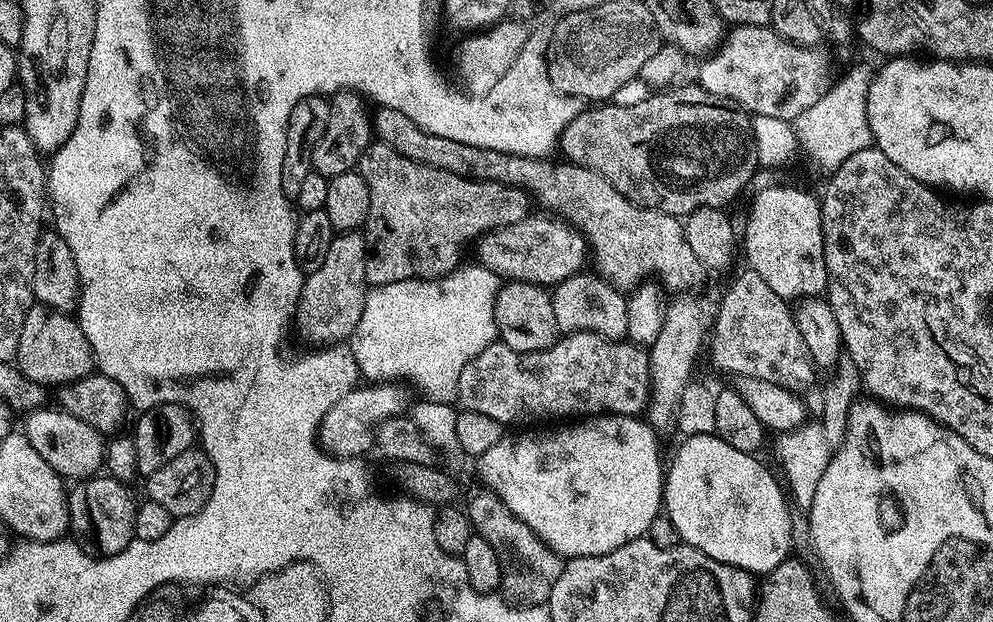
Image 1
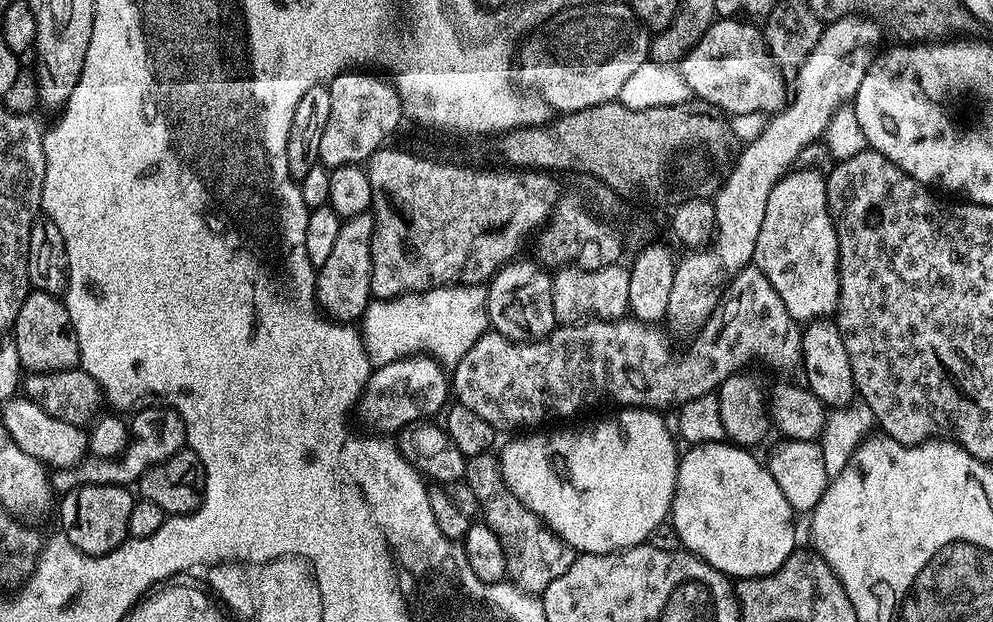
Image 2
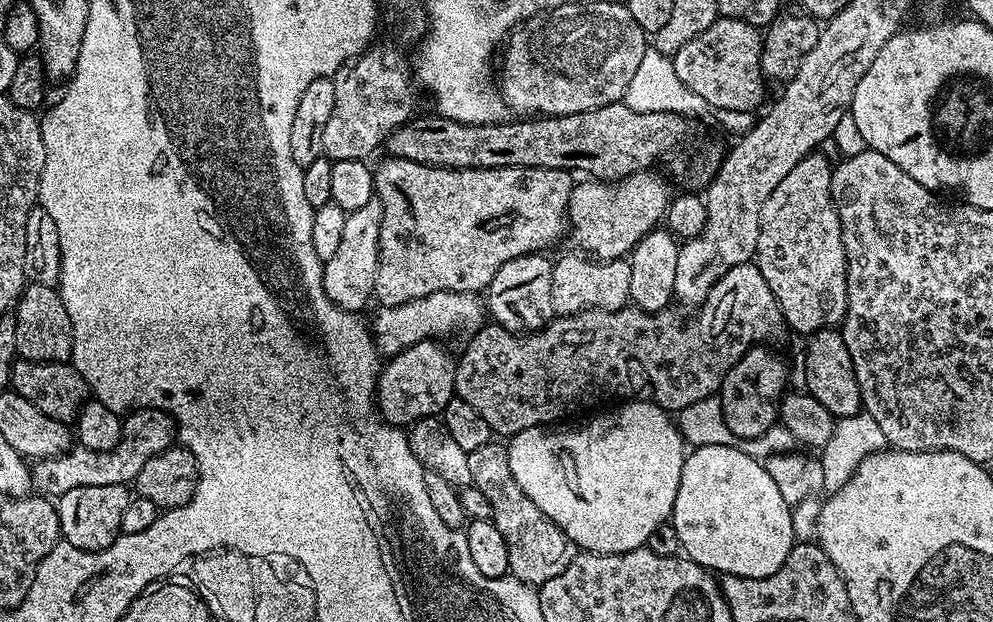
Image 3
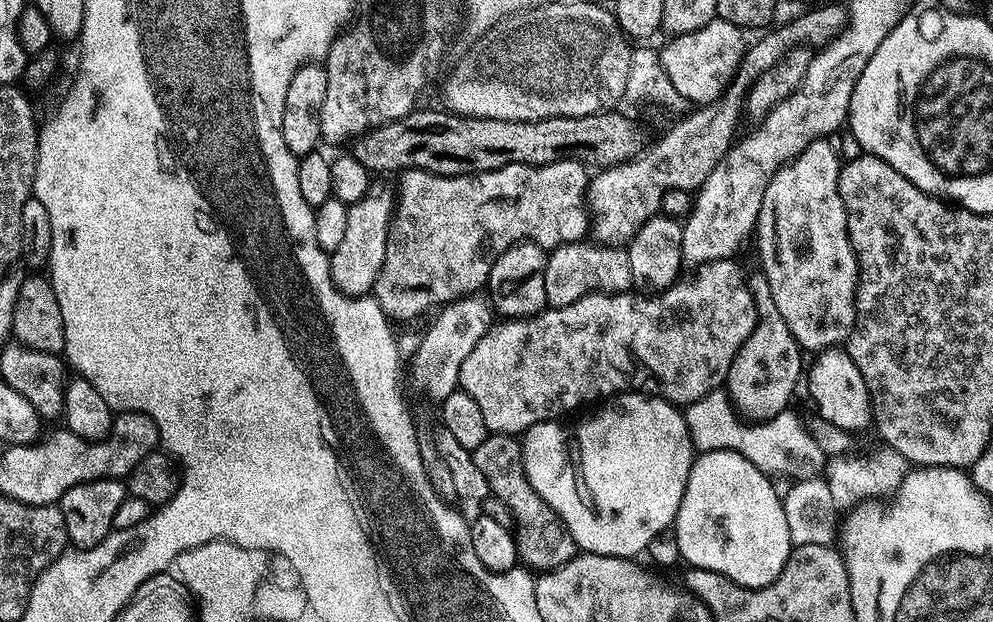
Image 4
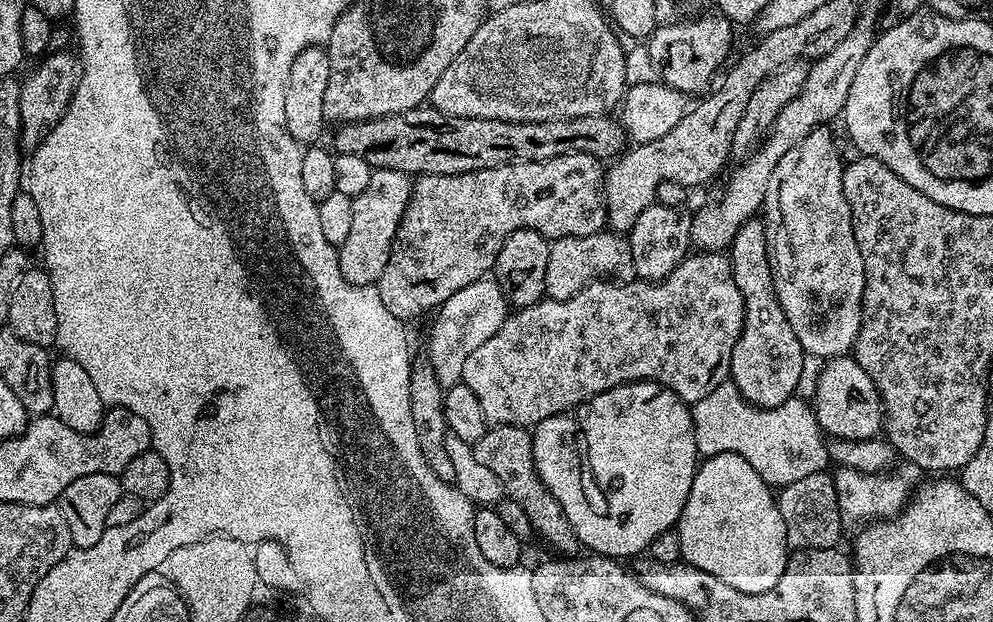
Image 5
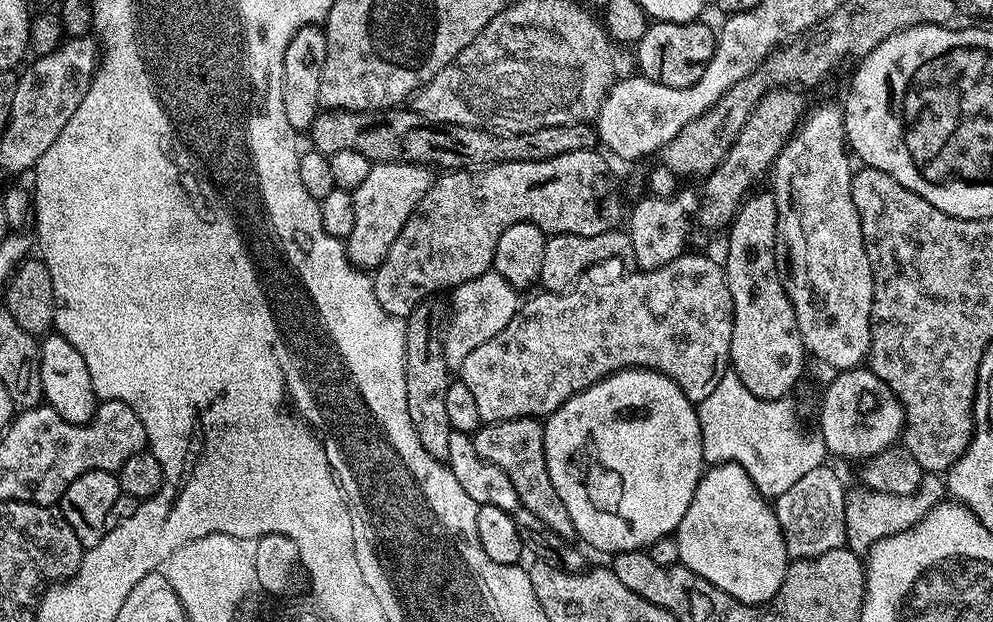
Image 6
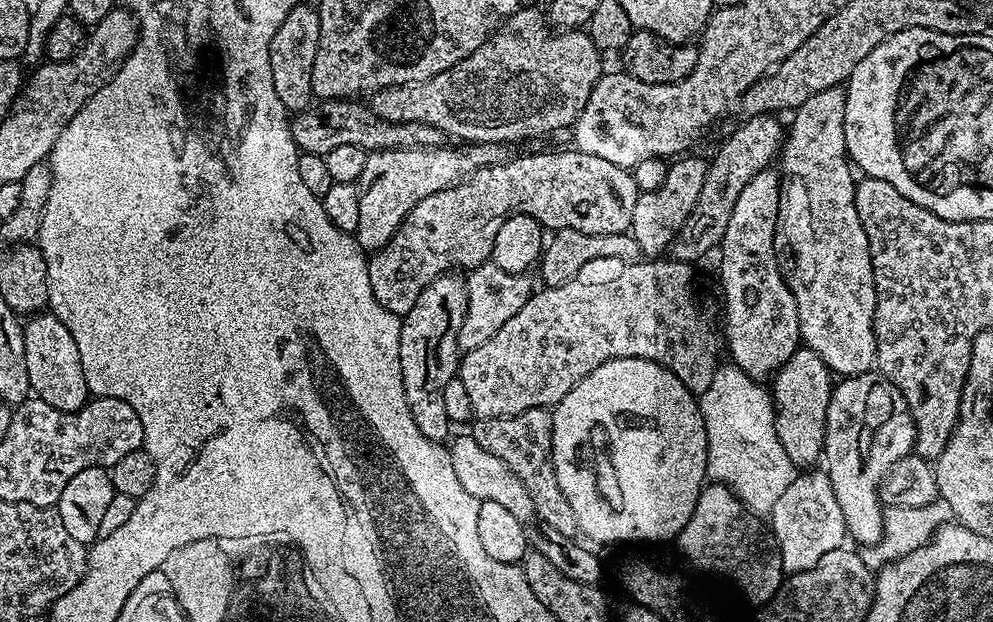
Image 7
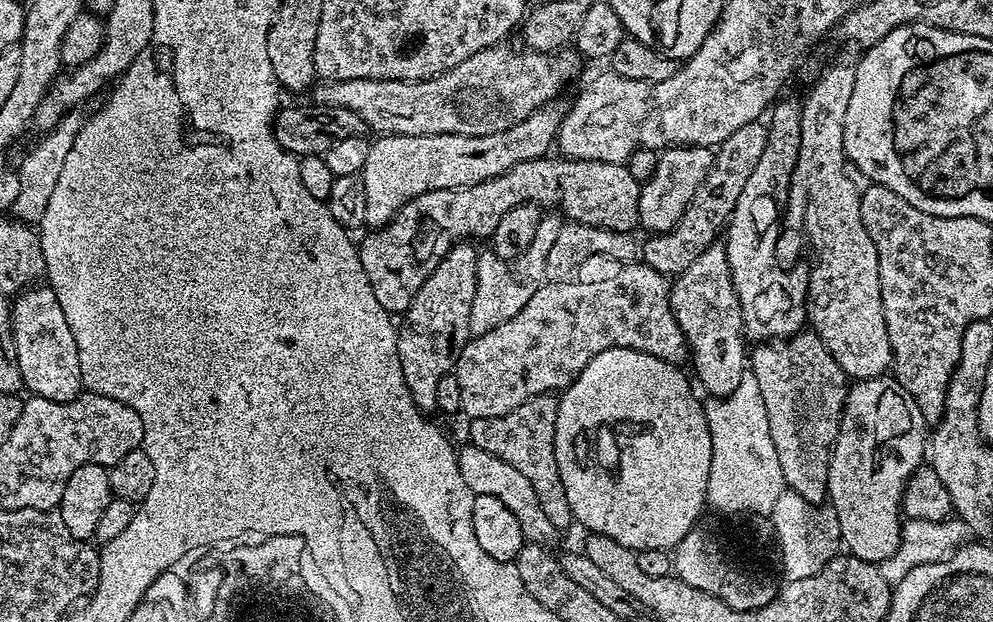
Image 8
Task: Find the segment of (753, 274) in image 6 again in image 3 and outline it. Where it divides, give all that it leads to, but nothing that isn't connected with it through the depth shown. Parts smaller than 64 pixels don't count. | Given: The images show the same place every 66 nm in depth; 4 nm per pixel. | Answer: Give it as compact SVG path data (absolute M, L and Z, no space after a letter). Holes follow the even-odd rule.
M757 346L742 354L742 358L738 358L736 365L728 371L720 384L718 397L726 426L740 442L754 440L778 424L780 398L789 387L788 368L784 365L783 358L768 348L771 347Z

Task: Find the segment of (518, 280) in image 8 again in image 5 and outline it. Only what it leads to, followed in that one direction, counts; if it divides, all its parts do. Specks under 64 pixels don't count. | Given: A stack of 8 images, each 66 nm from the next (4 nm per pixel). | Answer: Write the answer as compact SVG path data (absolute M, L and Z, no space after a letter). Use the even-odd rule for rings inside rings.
M492 278L474 282L463 290L458 290L458 294L450 294L450 298L446 298L446 302L435 313L436 321L433 322L432 333L428 336L426 356L426 363L432 367L443 388L463 381L462 366L466 366L466 358L470 358L470 354L474 354L474 350L478 350L478 346L482 346L486 338L492 338L509 315L510 305Z

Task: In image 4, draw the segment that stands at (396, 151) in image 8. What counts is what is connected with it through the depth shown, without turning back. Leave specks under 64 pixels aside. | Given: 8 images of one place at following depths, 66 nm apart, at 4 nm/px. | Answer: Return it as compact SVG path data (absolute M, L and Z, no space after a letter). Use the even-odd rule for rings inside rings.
M380 182L373 183L358 202L348 205L346 231L338 250L330 253L328 265L334 286L343 296L366 296L375 289L376 279L386 258L386 238L392 221L393 189Z

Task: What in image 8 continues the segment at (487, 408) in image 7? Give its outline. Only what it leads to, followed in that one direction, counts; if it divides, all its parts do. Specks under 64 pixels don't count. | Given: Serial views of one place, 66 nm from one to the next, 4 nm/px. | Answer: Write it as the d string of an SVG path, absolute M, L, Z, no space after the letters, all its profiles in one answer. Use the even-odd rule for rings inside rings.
M628 262L617 268L620 269L613 276L606 277L605 280L580 280L575 284L575 279L569 278L567 280L545 282L540 285L538 290L534 290L530 302L526 302L526 306L522 306L522 310L518 310L518 314L514 314L514 318L502 322L502 326L494 326L494 330L486 330L486 334L472 336L468 343L460 349L454 365L454 375L458 378L458 390L462 392L460 412L463 415L466 414L465 417L468 420L494 418L495 416L506 414L518 406L522 406L522 402L526 402L535 396L559 393L576 379L578 373L588 365L590 358L602 354L602 350L610 350L611 348L638 350L639 352L650 354L654 358L662 358L668 364L683 365L683 360L685 363L689 359L690 353L688 351L688 342L684 339L684 332L678 326L678 322L672 313L672 307L668 304L669 277L663 276L661 272L654 270L649 264L643 262Z

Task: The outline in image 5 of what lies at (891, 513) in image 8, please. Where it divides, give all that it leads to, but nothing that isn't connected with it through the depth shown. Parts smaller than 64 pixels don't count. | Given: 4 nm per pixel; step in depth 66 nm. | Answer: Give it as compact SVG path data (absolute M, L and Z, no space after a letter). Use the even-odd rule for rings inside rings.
M851 355L834 356L816 380L814 411L821 429L837 440L871 440L881 435L884 427L884 401L880 392L870 382L870 374L858 366Z

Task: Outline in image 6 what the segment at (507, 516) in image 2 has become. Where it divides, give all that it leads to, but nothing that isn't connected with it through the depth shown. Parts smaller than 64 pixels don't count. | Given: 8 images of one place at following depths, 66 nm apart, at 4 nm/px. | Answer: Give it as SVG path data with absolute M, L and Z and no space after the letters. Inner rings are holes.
M523 416L509 420L494 420L481 423L477 432L471 433L474 450L486 458L486 462L494 462L498 470L506 470L506 478L514 482L514 490L518 490L520 507L530 510L546 522L546 526L554 534L570 541L577 539L574 522L570 522L570 513L558 498L558 490L554 490L554 482L550 482L550 470L546 470L546 454L544 453L544 425L537 417Z

